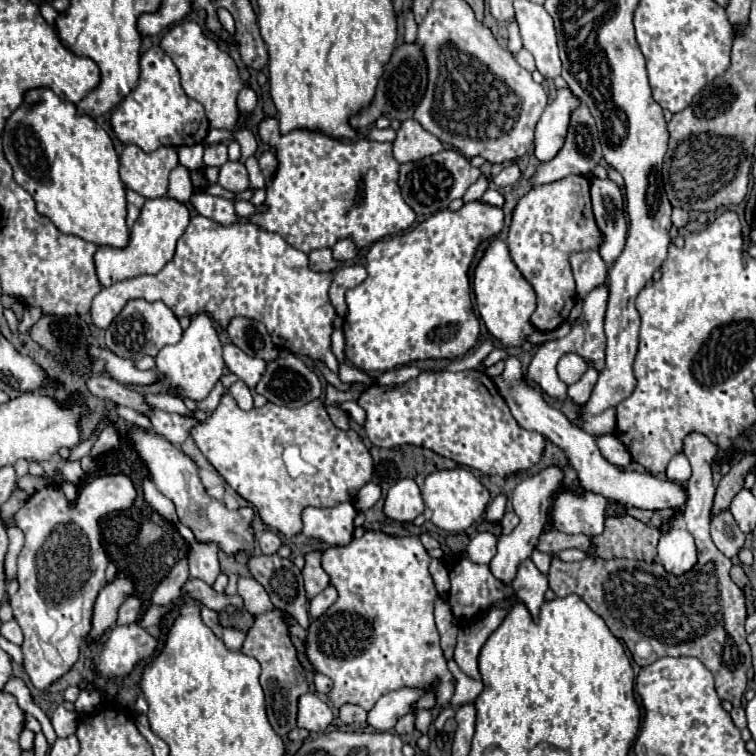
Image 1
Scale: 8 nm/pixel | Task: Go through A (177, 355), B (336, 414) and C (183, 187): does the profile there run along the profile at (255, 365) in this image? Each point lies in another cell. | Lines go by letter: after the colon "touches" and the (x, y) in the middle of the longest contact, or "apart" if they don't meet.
A: touches (222, 354)
B: apart
C: apart

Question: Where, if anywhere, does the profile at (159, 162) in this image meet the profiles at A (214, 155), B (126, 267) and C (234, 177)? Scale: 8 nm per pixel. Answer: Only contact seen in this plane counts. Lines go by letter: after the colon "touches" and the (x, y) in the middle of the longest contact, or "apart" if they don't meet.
A: apart
B: touches (156, 197)
C: apart

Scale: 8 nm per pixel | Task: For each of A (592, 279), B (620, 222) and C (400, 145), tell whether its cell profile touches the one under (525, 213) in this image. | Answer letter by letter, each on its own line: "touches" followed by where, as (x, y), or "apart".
A: touches (571, 267)
B: touches (594, 216)
C: apart

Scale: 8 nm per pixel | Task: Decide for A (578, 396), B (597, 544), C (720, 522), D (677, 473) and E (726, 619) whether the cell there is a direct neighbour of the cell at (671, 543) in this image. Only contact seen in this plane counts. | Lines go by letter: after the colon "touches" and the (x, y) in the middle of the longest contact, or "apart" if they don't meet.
A: apart
B: touches (657, 544)
C: apart
D: apart
E: touches (692, 566)

